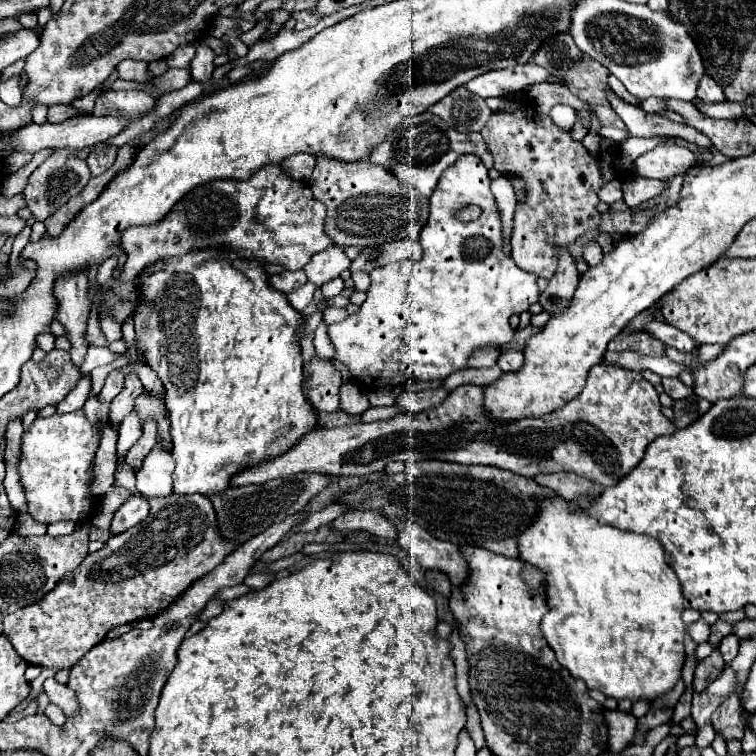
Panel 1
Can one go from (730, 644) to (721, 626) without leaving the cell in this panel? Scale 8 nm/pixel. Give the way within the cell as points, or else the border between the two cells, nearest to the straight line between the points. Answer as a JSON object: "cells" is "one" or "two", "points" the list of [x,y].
{"cells":"two","points":[[717,647],[720,645],[720,642],[723,640],[723,637],[733,634]]}

